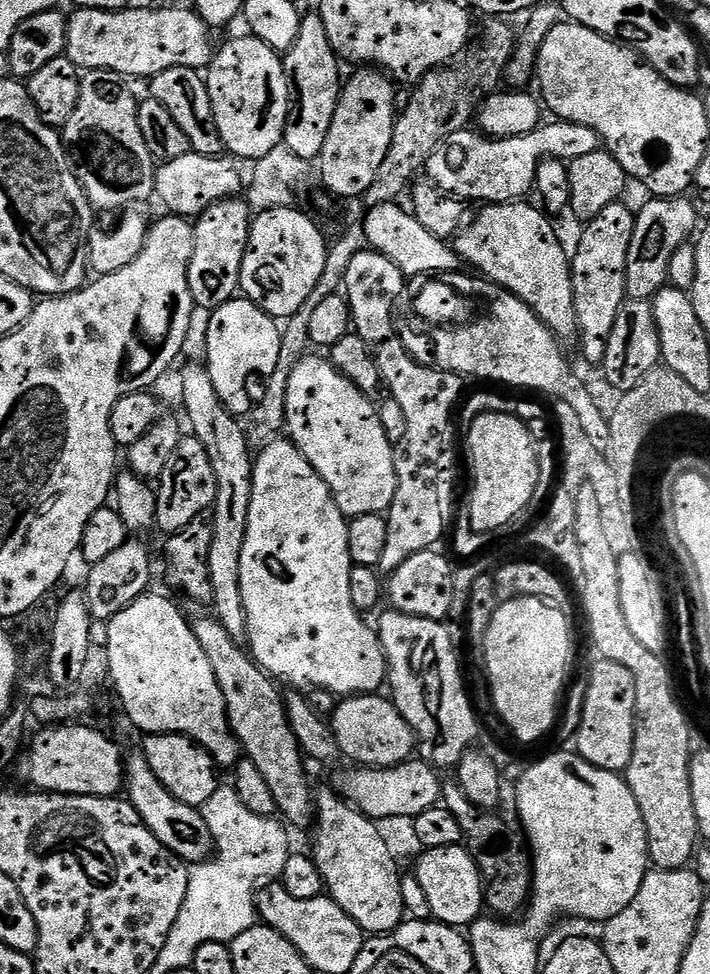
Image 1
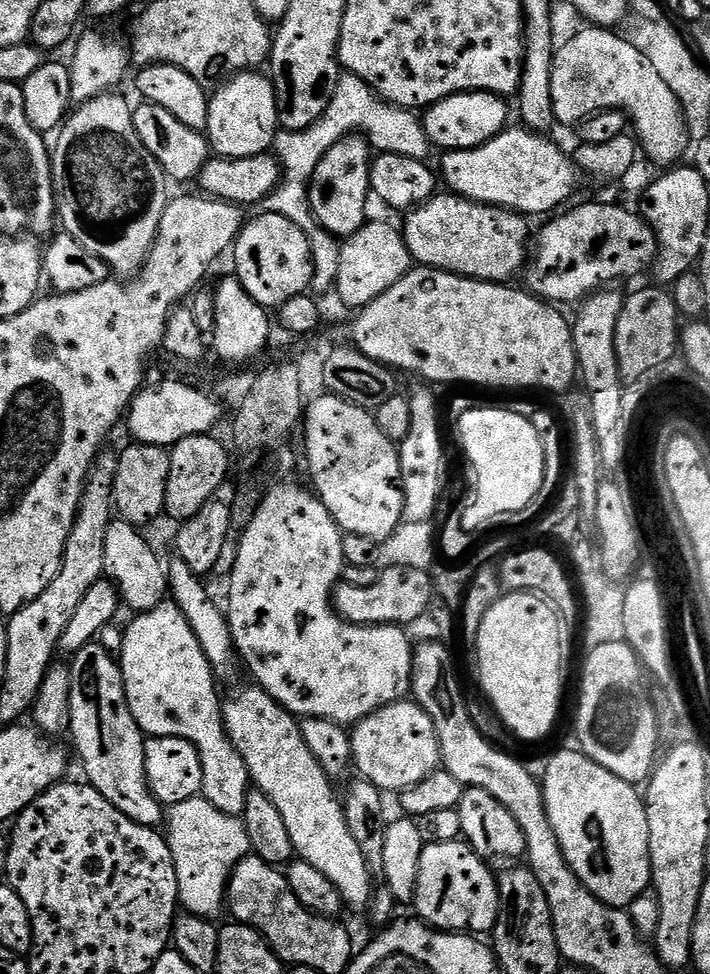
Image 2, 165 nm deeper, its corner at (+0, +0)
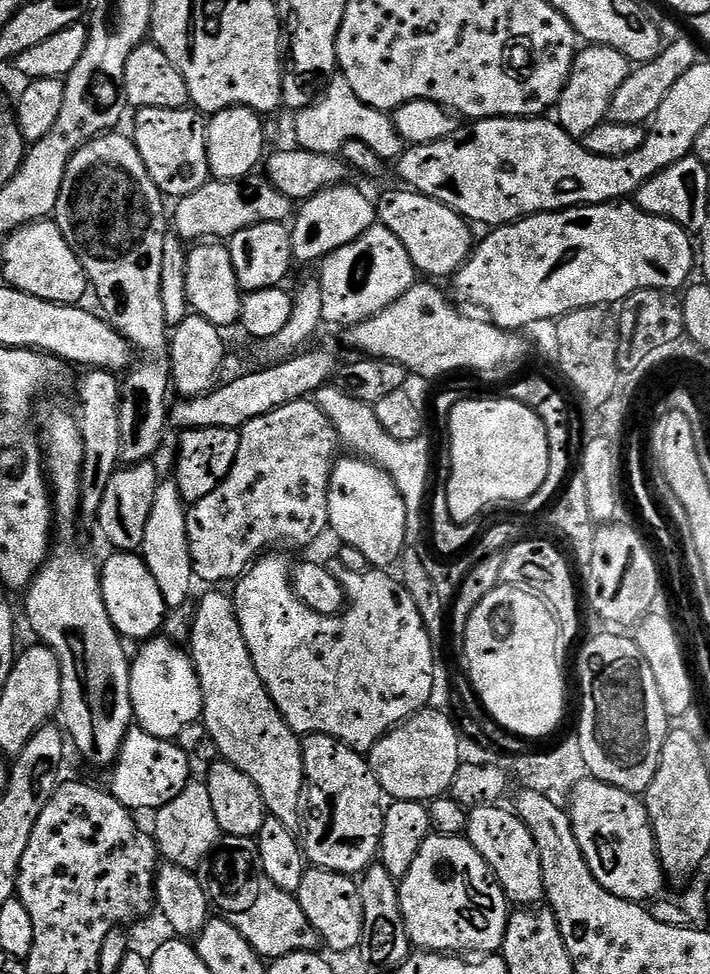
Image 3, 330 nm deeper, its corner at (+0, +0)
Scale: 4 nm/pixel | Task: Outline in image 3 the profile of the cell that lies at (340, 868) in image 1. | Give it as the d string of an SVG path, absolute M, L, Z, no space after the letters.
M208 590L196 604L193 620L190 655L192 665L202 686L204 715L202 724L208 727L208 736L216 743L223 759L233 764L262 794L267 815L293 830L302 824L302 797L306 792L304 759L300 749L301 737L293 732L277 710L276 703L258 674L242 638L242 626L236 617L236 605L231 595Z

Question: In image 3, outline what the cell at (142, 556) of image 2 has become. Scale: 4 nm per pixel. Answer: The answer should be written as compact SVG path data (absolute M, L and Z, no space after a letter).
M117 552L111 553L105 564L100 568L100 593L106 602L106 614L110 614L110 622L115 626L117 632L125 641L131 642L147 642L157 635L163 629L164 617L170 611L166 602L163 601L162 593L158 588L157 582L154 582L154 577L144 557L134 552Z

